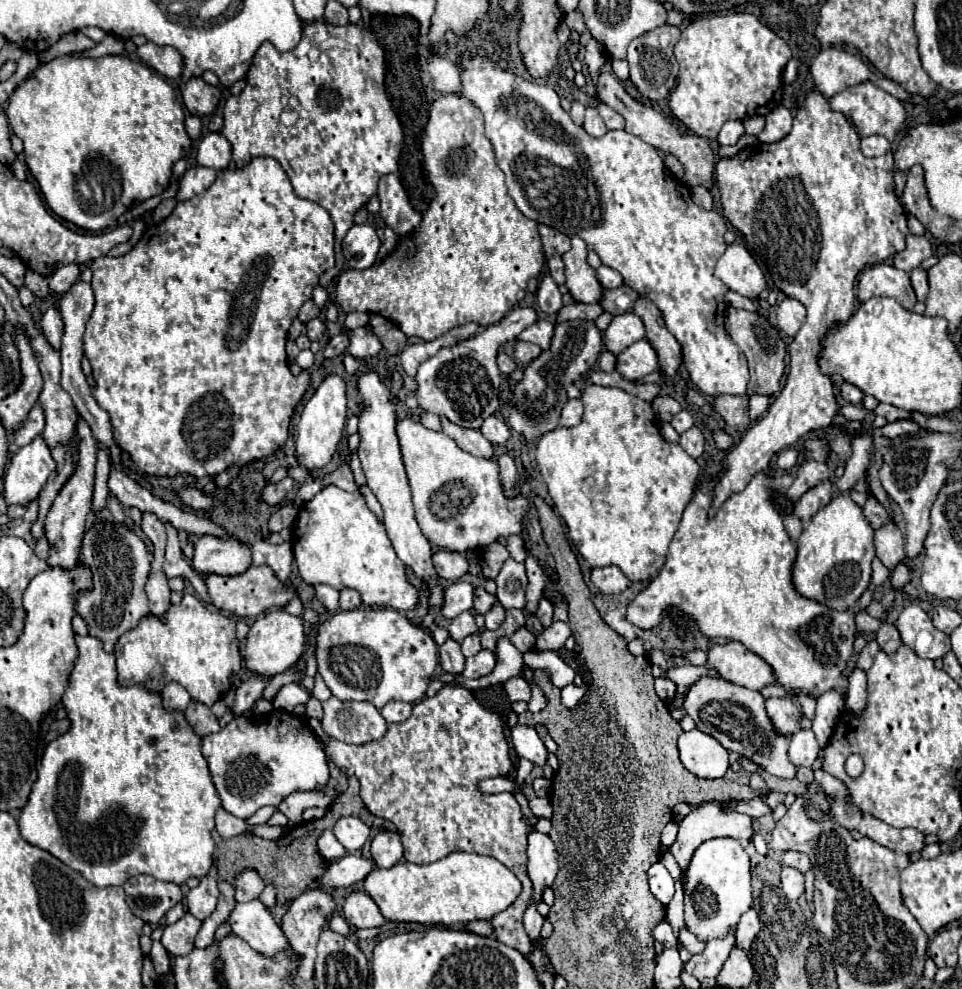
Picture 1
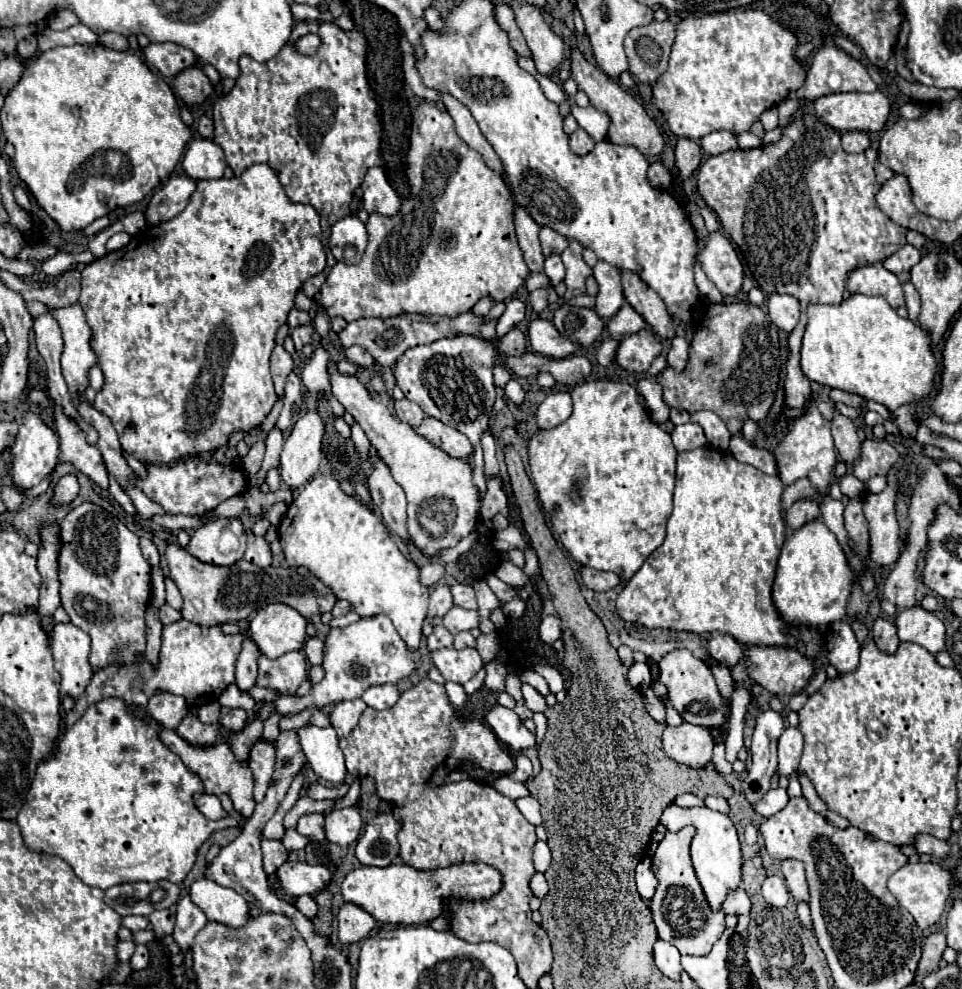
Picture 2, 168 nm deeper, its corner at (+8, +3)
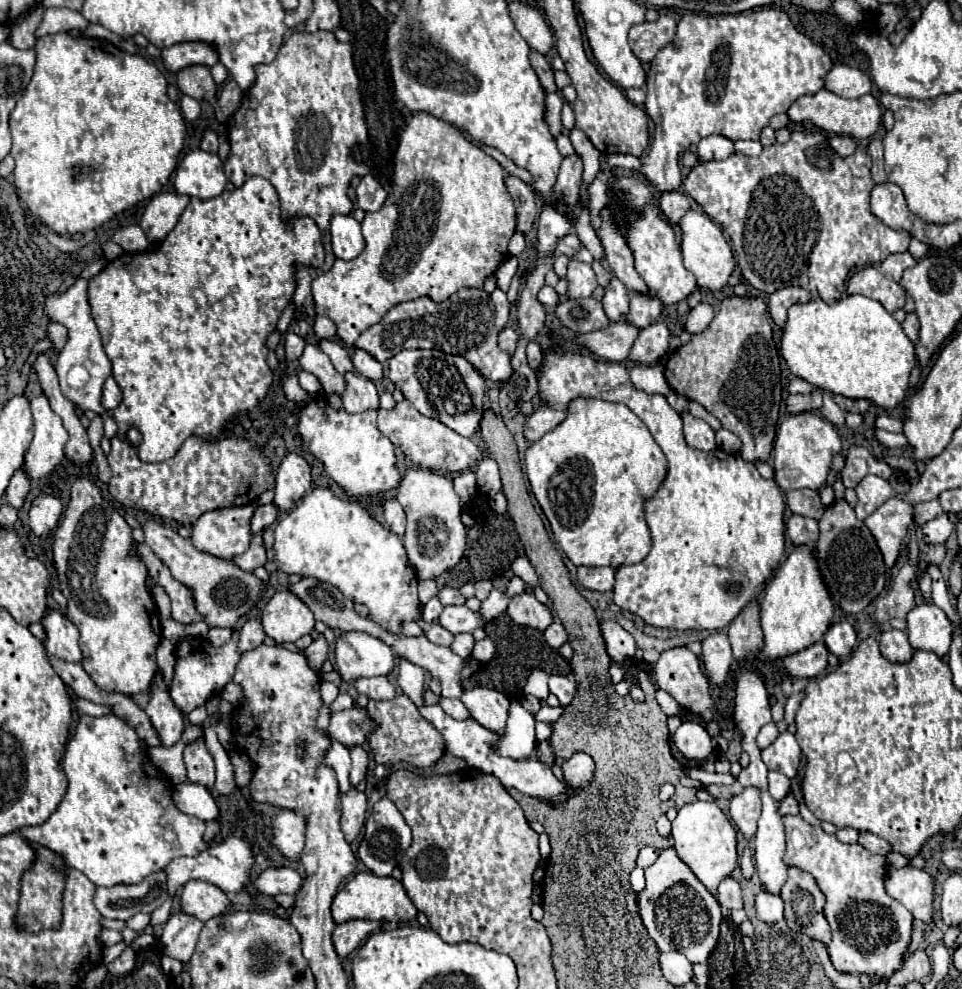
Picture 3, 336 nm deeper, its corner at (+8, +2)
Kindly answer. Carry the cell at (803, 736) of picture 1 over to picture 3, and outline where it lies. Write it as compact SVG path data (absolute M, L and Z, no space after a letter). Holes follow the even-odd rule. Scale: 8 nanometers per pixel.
M785 731L767 749L761 749L761 759L767 769L781 771L789 781L793 781L801 763L801 747L797 739L789 731Z

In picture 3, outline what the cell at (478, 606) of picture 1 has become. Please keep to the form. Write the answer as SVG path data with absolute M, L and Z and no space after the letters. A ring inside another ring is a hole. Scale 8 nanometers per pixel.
M443 587L439 593L437 593L439 601L443 605L463 605L465 603L465 597L461 595L459 589L453 589L453 587Z

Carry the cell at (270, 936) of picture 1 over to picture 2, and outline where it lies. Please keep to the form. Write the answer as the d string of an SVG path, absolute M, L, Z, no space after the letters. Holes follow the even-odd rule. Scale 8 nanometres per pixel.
M209 878L193 882L189 896L207 914L209 920L221 922L229 928L243 928L243 924L247 924L251 918L249 904L243 900L243 896L231 888L215 884Z

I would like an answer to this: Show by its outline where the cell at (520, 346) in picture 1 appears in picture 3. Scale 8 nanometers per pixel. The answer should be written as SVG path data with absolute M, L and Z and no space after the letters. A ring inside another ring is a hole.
M505 327L501 333L499 333L499 349L513 355L515 351L515 345L517 345L517 339L519 339L519 333L511 327Z

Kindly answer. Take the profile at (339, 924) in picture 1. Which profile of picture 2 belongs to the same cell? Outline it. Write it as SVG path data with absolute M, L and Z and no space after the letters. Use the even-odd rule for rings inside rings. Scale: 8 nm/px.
M301 896L301 898L297 898L295 906L297 906L307 918L315 918L315 916L319 914L319 904L317 904L311 896Z

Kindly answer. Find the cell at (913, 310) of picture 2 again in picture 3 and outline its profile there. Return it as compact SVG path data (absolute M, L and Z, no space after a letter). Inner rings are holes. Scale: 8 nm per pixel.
M909 313L909 315L907 315L907 319L903 321L903 331L905 331L905 335L907 335L913 343L917 343L917 339L919 339L919 319L917 319L915 313Z

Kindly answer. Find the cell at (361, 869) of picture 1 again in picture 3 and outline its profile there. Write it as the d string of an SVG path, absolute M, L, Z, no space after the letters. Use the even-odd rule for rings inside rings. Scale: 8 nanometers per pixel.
M277 867L277 869L265 869L255 881L253 887L257 893L261 895L279 895L279 893L287 893L287 895L295 895L301 887L303 879L295 869L287 869L287 867Z

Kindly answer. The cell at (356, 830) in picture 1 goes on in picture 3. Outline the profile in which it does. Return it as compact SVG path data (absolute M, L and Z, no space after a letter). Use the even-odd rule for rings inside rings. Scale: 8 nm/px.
M351 787L341 797L341 809L343 809L341 829L345 833L345 839L351 843L359 835L359 831L363 829L363 823L365 823L365 811L367 811L365 793Z

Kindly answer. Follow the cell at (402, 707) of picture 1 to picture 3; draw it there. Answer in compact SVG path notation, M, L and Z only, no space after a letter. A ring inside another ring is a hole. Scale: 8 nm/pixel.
M367 677L355 681L355 691L365 693L369 699L393 699L395 697L395 687L387 681L387 677Z

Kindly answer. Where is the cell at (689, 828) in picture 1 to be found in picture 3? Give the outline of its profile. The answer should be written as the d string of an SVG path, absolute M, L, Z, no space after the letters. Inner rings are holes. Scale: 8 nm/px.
M675 849L661 851L659 859L645 869L645 889L637 893L637 905L647 935L659 951L679 951L691 963L707 963L719 939L719 925L723 921L721 905L677 857Z

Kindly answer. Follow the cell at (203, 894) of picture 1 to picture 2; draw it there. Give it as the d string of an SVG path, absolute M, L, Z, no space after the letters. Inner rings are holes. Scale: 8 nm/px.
M187 894L177 902L175 918L177 922L173 928L173 938L181 946L181 950L187 950L193 946L195 934L207 924L207 916Z

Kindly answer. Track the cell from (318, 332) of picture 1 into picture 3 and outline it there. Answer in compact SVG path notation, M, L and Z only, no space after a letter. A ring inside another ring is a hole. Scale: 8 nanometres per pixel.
M289 331L285 335L285 353L287 353L287 361L295 361L301 357L303 353L303 347L305 347L305 339L295 335L293 331Z

